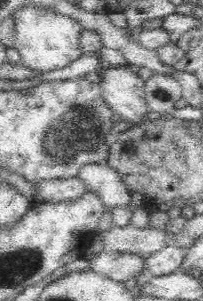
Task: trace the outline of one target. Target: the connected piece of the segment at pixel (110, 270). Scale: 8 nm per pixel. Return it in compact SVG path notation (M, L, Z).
M106 251L91 262L91 270L124 284L136 279L146 267L146 259L137 253Z

